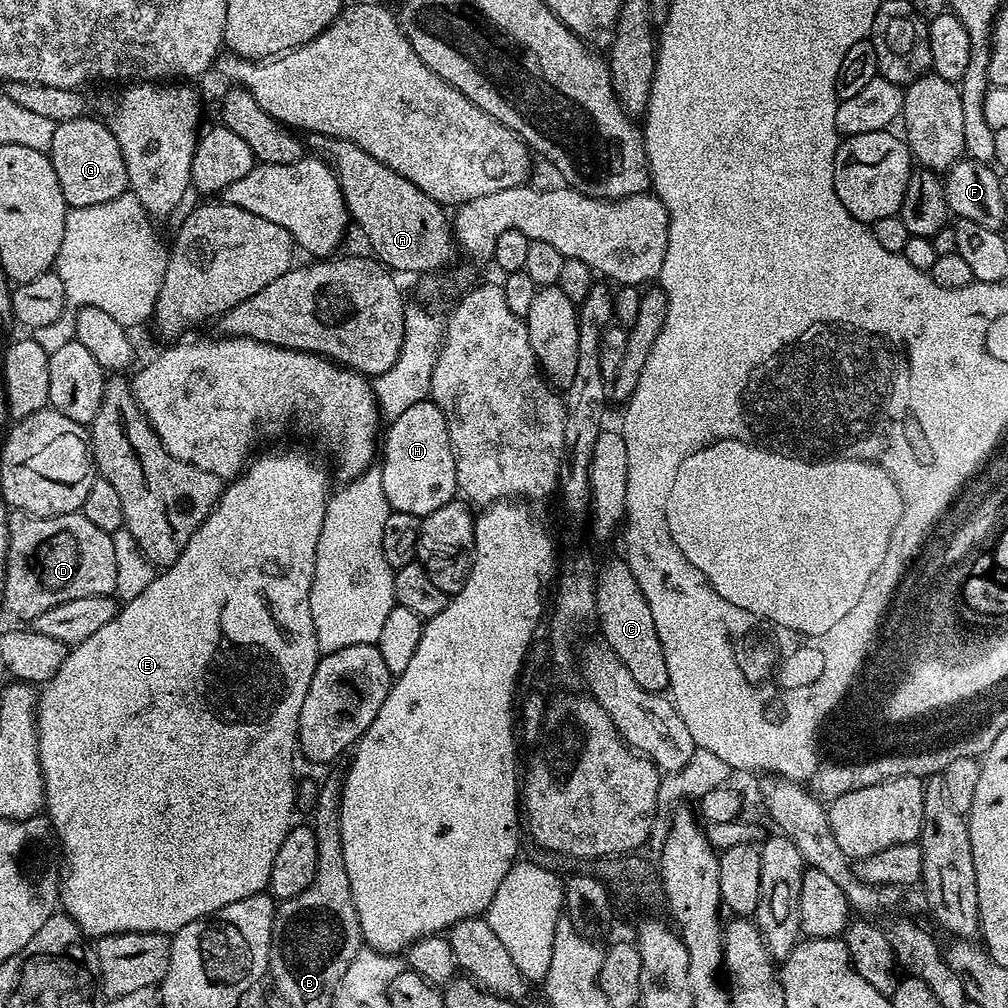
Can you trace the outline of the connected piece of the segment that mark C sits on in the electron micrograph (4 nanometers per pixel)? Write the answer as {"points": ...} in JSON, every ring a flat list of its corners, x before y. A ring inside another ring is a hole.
{"points":[[622,558,608,560,601,566,596,577,596,620,603,643,608,644,618,654,618,658,634,674,634,682,642,686,642,690,663,693,668,687,666,674,666,654,662,654,662,642,658,642,658,630,654,630,654,617,650,614,650,606,646,606,646,598,630,570,630,566]]}

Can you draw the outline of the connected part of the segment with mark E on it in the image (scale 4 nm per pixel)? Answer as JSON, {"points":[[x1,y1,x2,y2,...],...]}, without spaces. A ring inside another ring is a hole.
{"points":[[268,452,265,456,260,456,251,461,244,471,225,487,220,500,214,506,214,510,194,530,190,542,178,554,176,561,169,568,157,571,156,576,138,594,138,598,127,601,117,611,116,616,102,630,90,634,86,642,75,645,69,651,66,662,58,666,58,674,50,678,47,684,39,689,36,702,36,737,38,738,38,758,40,759,40,769,44,775,44,807,46,815,52,821,52,830,56,834,58,848,62,856,62,879,60,882,60,904,63,911,71,916,80,925,80,931,88,938,99,938,118,934,119,932,163,932,165,934,175,934,195,920,203,920,206,916,213,916,218,910,230,906,234,902,242,902,242,898,261,895,268,887,270,870,274,866,274,858,278,854,282,841,286,839,288,829,293,827,294,813,296,812,295,794,297,777,292,777,292,755,297,755,298,722,302,714,302,702,306,702,306,690,310,690,310,678,314,678,314,670,318,666,321,658,318,638,314,634,314,618,310,614,310,586,314,578,314,558,318,550,318,534,322,534,322,518,326,514,330,487,328,488,328,472,312,456,307,456,304,452]]}

